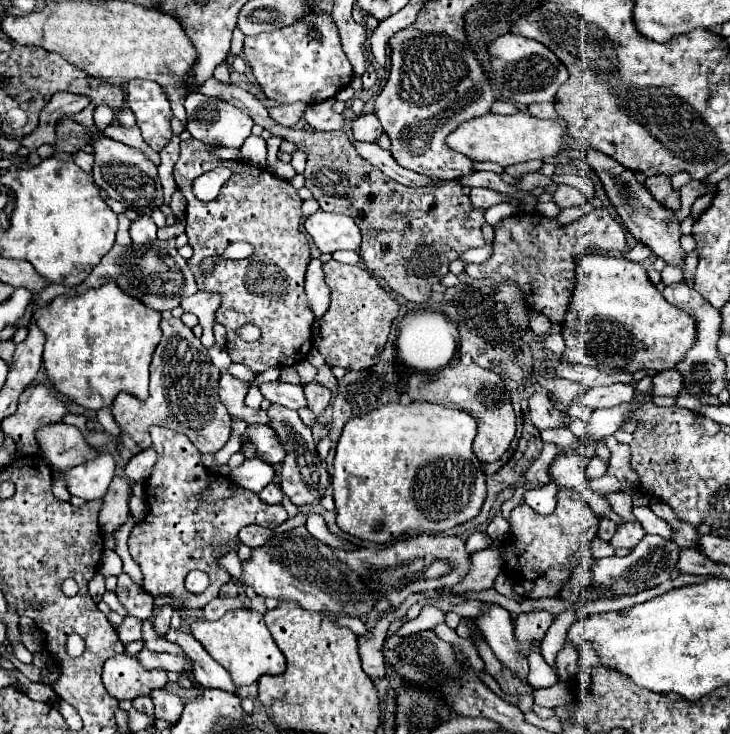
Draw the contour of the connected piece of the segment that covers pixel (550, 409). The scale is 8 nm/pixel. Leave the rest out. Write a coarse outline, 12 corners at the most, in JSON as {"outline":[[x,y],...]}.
{"outline":[[534,393],[530,423],[544,429],[568,427],[570,415],[550,397]]}

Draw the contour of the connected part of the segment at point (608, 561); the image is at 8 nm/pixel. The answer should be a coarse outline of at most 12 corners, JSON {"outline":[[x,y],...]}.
{"outline":[[646,535],[626,557],[592,563],[612,597],[670,579],[680,549]]}

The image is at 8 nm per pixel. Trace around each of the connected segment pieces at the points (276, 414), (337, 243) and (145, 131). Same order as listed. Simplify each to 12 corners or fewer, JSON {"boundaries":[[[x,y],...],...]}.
{"boundaries":[[[296,411],[268,415],[288,453],[282,491],[298,507],[324,497],[330,477]],[[316,211],[304,227],[322,253],[358,251],[346,215]],[[134,79],[126,103],[154,151],[172,139],[172,109],[158,83]]]}

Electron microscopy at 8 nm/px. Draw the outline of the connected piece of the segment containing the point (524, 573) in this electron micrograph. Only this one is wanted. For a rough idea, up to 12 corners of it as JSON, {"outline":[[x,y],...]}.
{"outline":[[572,489],[552,515],[510,515],[506,565],[538,579],[590,545],[598,517]]}

